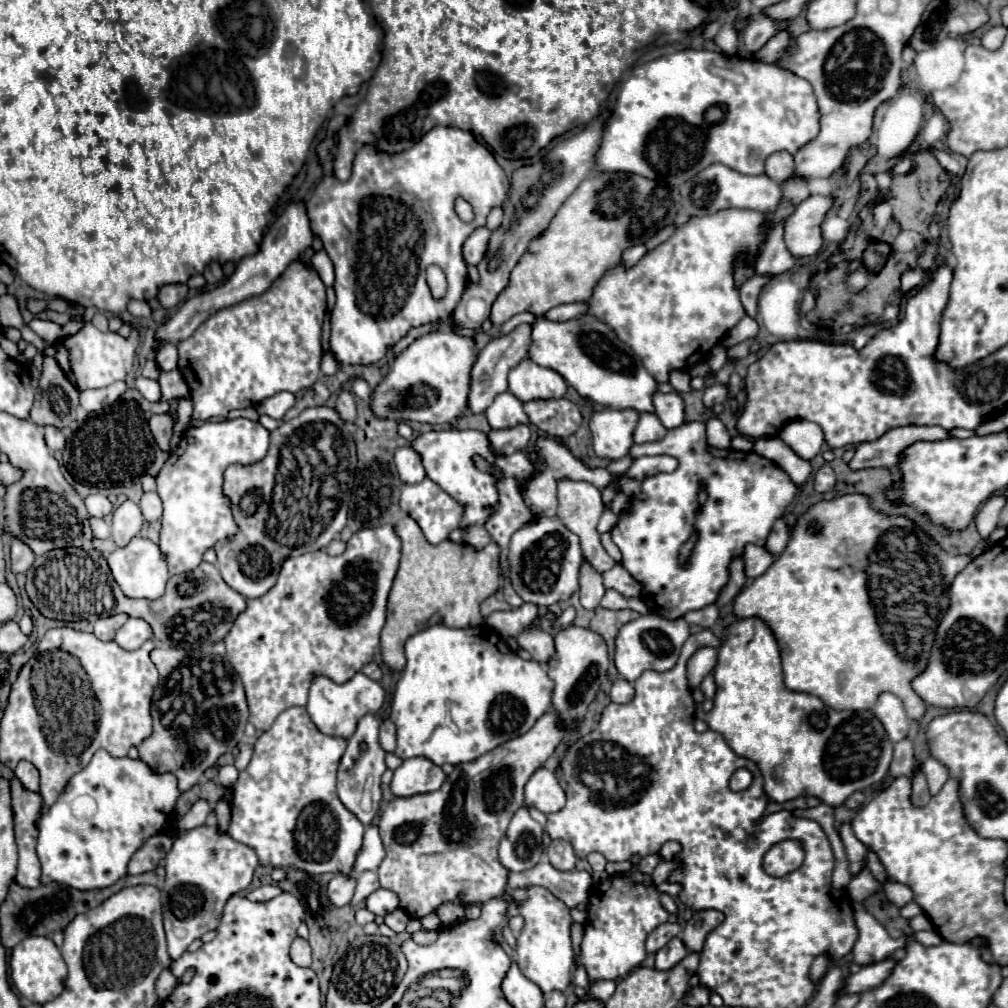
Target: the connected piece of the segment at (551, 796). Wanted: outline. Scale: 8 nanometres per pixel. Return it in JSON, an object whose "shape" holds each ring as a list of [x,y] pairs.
{"shape":[[[538,768],[524,788],[524,802],[526,806],[538,808],[544,814],[562,810],[562,806],[566,804],[566,796],[558,784],[556,774],[548,768]]]}

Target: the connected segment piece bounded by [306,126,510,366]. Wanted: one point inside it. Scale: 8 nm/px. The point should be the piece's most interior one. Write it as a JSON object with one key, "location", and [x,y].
{"location":[394,216]}

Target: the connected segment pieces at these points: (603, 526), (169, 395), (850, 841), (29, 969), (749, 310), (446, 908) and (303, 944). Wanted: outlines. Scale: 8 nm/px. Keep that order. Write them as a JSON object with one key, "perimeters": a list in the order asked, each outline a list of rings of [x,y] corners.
{"perimeters":[[[[606,508],[606,510],[604,510],[604,514],[602,514],[602,518],[600,518],[598,532],[600,532],[600,534],[602,534],[602,532],[608,532],[616,522],[618,522],[618,518],[614,516],[614,512],[612,512],[610,508]]],[[[176,370],[176,374],[160,374],[159,384],[162,392],[162,399],[170,401],[172,398],[180,398],[188,394],[188,386],[182,378],[182,374]]],[[[849,823],[842,824],[840,836],[842,836],[842,842],[844,842],[846,856],[848,856],[848,860],[850,860],[850,872],[852,872],[852,874],[858,874],[860,868],[864,866],[866,850],[868,850],[868,848],[866,848],[862,842],[858,842],[858,838],[854,836],[854,832]]],[[[28,936],[24,942],[20,942],[10,956],[10,976],[12,982],[16,984],[18,992],[36,1004],[44,1004],[56,996],[62,994],[64,990],[64,980],[66,980],[66,964],[60,956],[60,950],[48,936]]],[[[754,274],[752,278],[748,278],[748,282],[744,282],[740,286],[740,300],[742,300],[742,306],[746,310],[746,314],[750,318],[756,316],[756,302],[758,302],[758,294],[762,290],[762,286],[770,280],[770,276],[760,276],[760,274]]],[[[444,904],[440,910],[438,910],[438,916],[442,920],[444,926],[452,926],[460,920],[464,920],[464,908],[462,906],[456,906],[456,904]]],[[[298,936],[294,942],[292,942],[290,956],[292,956],[294,964],[298,964],[298,966],[308,968],[308,966],[312,964],[312,952],[310,952],[310,944],[308,944],[304,938],[300,938],[300,936]]]]}

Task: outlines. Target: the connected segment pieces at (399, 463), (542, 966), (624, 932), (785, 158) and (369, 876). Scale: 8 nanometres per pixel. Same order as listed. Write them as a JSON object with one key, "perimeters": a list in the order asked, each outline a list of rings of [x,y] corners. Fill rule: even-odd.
{"perimeters":[[[[402,446],[400,450],[396,450],[394,462],[396,462],[396,468],[398,468],[398,474],[400,474],[402,482],[418,484],[418,482],[422,482],[426,478],[422,460],[410,446]]],[[[528,886],[526,888],[528,898],[518,904],[512,900],[508,904],[508,918],[512,916],[522,916],[524,918],[524,928],[520,930],[516,938],[516,962],[520,966],[520,972],[536,982],[542,992],[550,990],[566,990],[568,984],[572,982],[572,968],[574,968],[574,952],[572,952],[572,942],[570,942],[570,910],[560,902],[556,896],[552,896],[548,890],[542,886]]],[[[632,866],[628,872],[608,876],[594,886],[588,900],[588,924],[582,938],[580,964],[586,968],[590,980],[618,980],[640,966],[646,958],[644,942],[648,934],[668,920],[668,910],[660,902],[660,892],[650,874]]],[[[776,152],[776,154],[770,154],[766,158],[766,176],[770,176],[772,180],[776,182],[786,182],[792,178],[792,172],[794,172],[794,160],[792,160],[792,154],[788,152]]],[[[362,872],[358,876],[358,886],[356,886],[356,892],[354,892],[354,898],[352,898],[352,904],[360,904],[364,902],[374,890],[378,890],[380,884],[378,884],[378,874],[376,872]]]]}

